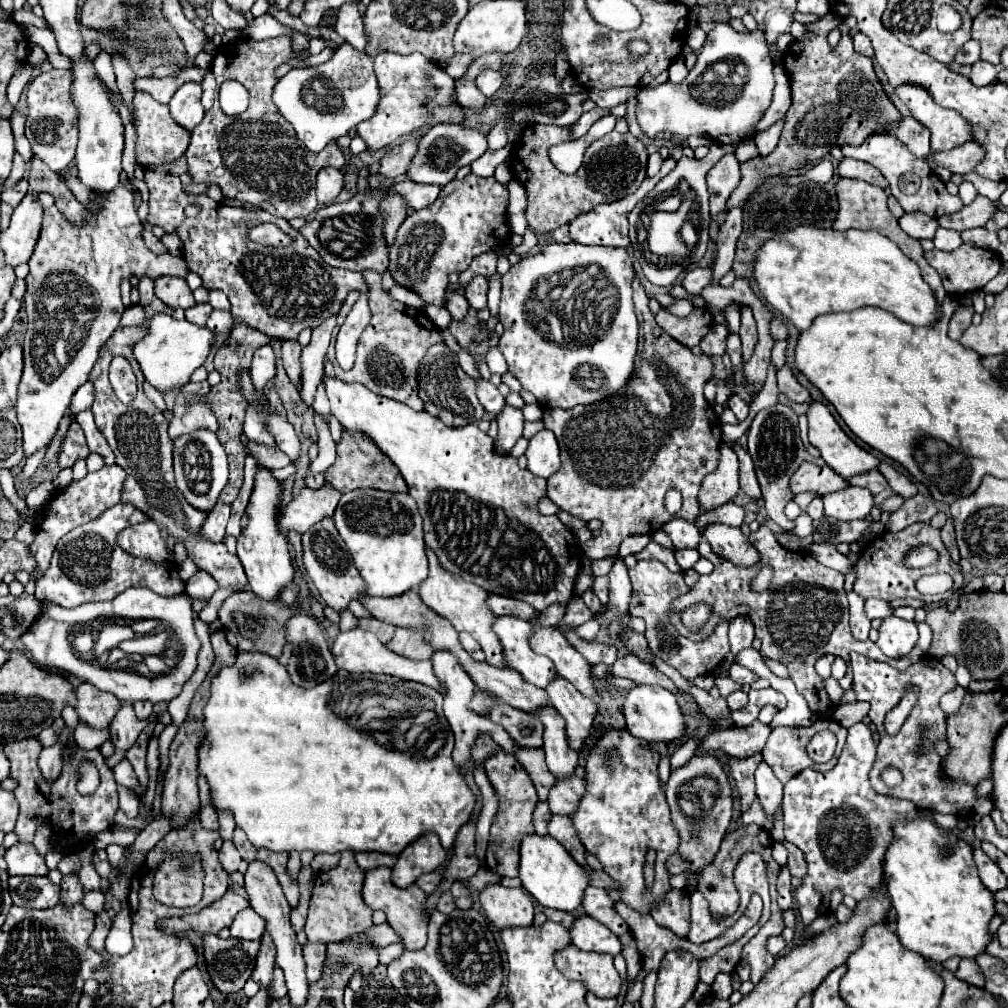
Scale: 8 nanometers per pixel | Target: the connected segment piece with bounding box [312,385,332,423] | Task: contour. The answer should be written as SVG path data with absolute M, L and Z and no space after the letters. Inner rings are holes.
M322 385L318 387L318 393L316 393L316 399L314 399L312 409L314 409L318 415L322 415L326 423L330 423L330 415L332 415L332 413L330 413L330 403L328 403L328 397L326 397Z

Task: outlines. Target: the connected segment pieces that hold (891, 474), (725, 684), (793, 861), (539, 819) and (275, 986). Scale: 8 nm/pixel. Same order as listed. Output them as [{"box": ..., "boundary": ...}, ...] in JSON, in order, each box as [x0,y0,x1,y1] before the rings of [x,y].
[{"box":[878,463,918,499],"boundary":[[[880,463],[880,469],[878,469],[886,479],[888,479],[888,483],[890,483],[890,487],[894,489],[894,491],[898,491],[904,499],[910,499],[910,497],[914,497],[916,493],[918,493],[918,489],[916,489],[916,485],[904,475],[904,473],[898,473],[894,467],[890,467],[888,463]]]},{"box":[716,677,740,697],"boundary":[[[718,677],[716,681],[718,681],[718,689],[720,689],[720,695],[722,697],[728,697],[730,693],[734,693],[734,691],[740,689],[740,685],[734,683],[730,677]]]},{"box":[782,841,806,877],"boundary":[[[782,841],[782,845],[788,849],[788,867],[794,877],[804,877],[806,875],[806,861],[804,855],[796,845],[790,845],[788,841]]]},{"box":[532,801,552,833],"boundary":[[[540,801],[540,803],[536,805],[534,817],[532,817],[532,823],[534,823],[536,833],[546,833],[546,825],[548,825],[550,817],[552,817],[552,813],[550,813],[550,809],[548,809],[548,803],[546,803],[546,801]]]},{"box":[272,967,286,999],"boundary":[[[278,967],[274,969],[274,983],[272,983],[272,995],[274,995],[274,999],[278,999],[278,997],[284,997],[284,995],[286,995],[286,983],[284,983],[282,971],[280,971]]]}]

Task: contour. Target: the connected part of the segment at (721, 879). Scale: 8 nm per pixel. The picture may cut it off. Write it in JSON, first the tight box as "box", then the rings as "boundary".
{"box":[698,825,780,919],"boundary":[[[742,825],[738,827],[736,831],[732,833],[726,833],[722,845],[720,845],[720,851],[718,855],[714,857],[714,861],[710,865],[706,865],[706,869],[702,869],[702,875],[698,879],[698,891],[706,897],[708,905],[710,905],[710,913],[714,919],[722,919],[722,917],[728,917],[730,913],[734,913],[739,907],[740,896],[732,883],[732,873],[734,873],[734,867],[738,863],[738,859],[746,853],[746,851],[756,851],[762,855],[762,859],[766,861],[768,865],[768,881],[770,881],[770,895],[772,895],[772,901],[774,901],[774,895],[776,895],[776,877],[778,877],[778,871],[780,871],[780,865],[772,859],[772,839],[770,835],[758,827],[758,825]]]}

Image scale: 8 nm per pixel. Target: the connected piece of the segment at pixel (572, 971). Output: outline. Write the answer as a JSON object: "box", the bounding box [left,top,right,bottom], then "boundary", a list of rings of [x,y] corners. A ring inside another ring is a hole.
{"box":[554,945,622,997],"boundary":[[[574,945],[554,953],[554,963],[566,979],[580,981],[590,993],[598,997],[616,997],[622,979],[614,969],[612,955],[586,953]]]}

